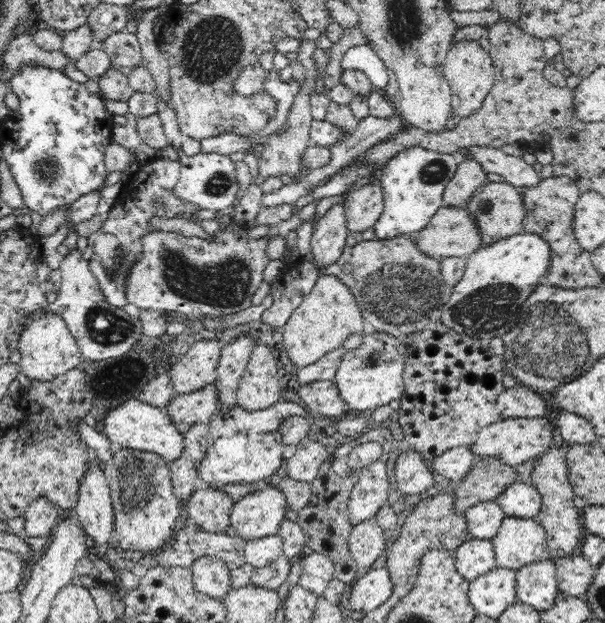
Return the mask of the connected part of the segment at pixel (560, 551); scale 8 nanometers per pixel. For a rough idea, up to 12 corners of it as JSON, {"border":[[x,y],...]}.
{"border":[[556,445],[534,463],[552,559],[579,552],[586,530]]}

